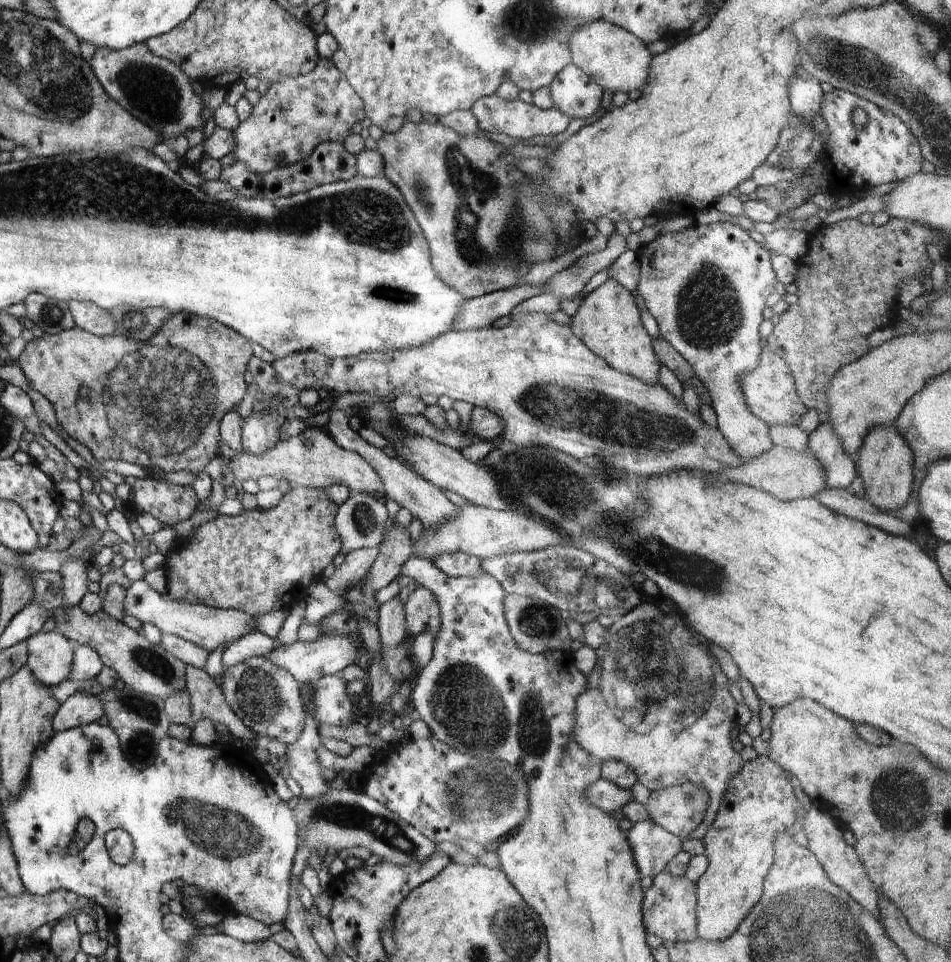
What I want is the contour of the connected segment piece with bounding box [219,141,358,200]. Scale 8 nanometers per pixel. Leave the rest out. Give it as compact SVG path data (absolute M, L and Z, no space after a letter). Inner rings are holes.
M327 141L320 142L313 154L309 158L304 158L304 161L294 165L274 168L262 175L256 175L240 162L236 162L231 166L224 166L221 168L219 180L231 185L240 197L273 200L292 197L324 184L350 181L358 173L356 166L357 158L349 154L344 149L343 144Z

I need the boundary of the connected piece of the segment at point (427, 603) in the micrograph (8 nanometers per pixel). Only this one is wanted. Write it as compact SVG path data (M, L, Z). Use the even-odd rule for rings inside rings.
M420 586L410 593L405 603L405 618L410 637L427 631L434 634L434 640L436 640L436 634L441 626L440 608L430 590Z

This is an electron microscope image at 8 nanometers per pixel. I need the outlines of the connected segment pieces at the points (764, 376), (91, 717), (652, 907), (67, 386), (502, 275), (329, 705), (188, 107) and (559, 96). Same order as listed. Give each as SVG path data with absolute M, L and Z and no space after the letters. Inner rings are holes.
M768 346L761 348L759 364L752 371L742 374L741 390L748 411L769 428L777 425L796 425L807 410L795 390L795 380L788 364Z
M83 692L75 693L60 704L60 710L52 720L54 734L98 722L104 714L106 708L102 699Z
M665 870L653 879L653 884L644 892L644 926L654 936L662 938L668 946L679 941L692 941L699 939L697 936L696 923L696 897L695 884L692 884L686 877L674 877Z
M180 312L176 316L170 316L169 320L165 322L164 327L158 330L152 338L148 338L146 343L138 342L134 339L126 340L126 338L117 334L104 337L94 336L77 327L64 330L56 335L45 334L41 338L30 340L26 344L26 348L24 348L22 355L17 359L16 364L20 366L22 372L26 375L30 387L34 391L38 391L54 407L56 420L60 427L68 433L70 438L77 440L90 449L94 459L104 458L126 461L138 465L145 470L148 466L152 466L152 468L156 468L164 473L174 473L181 470L182 472L193 472L198 475L218 456L219 445L222 442L219 434L221 419L224 417L224 414L232 411L234 406L238 406L246 394L245 391L248 386L246 385L244 375L252 356L253 352L248 340L244 339L234 330L222 326L220 322ZM84 384L89 388L90 398L88 400L79 398L79 388L84 387Z
M406 119L397 132L384 133L377 141L378 152L384 162L382 174L399 189L418 222L429 245L432 269L444 284L459 291L466 299L511 288L518 278L529 270L526 266L522 267L514 258L498 262L490 260L488 256L494 254L498 246L506 246L502 234L516 210L514 200L519 194L519 183L529 179L515 167L516 159L507 152L505 143L499 138L487 138L481 131L480 134L476 134L474 128L473 132L461 136L439 122L413 124Z
M338 675L320 678L313 686L314 719L318 724L348 727L356 722L356 705L347 694L347 685Z
M146 43L118 51L98 47L90 62L103 90L115 102L120 102L119 106L124 110L132 110L132 114L136 114L134 117L151 127L162 141L185 135L187 130L193 128L202 130L205 126L202 119L202 94L194 92L191 80L176 64L151 54Z
M573 63L560 70L549 88L553 108L570 119L582 120L590 118L600 108L604 92Z

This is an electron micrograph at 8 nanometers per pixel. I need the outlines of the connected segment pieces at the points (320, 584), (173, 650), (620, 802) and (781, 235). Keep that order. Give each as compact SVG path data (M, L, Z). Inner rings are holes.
M322 579L309 584L308 598L305 602L307 608L304 621L316 625L326 616L340 610L345 604L345 599L332 593Z
M169 633L162 634L160 646L165 652L184 662L184 665L198 669L204 669L211 654L210 651Z
M601 777L583 791L583 796L591 806L608 814L622 810L632 801L630 789L619 788Z
M780 228L767 234L763 244L770 254L785 255L791 260L803 258L808 252L809 234L802 230Z

